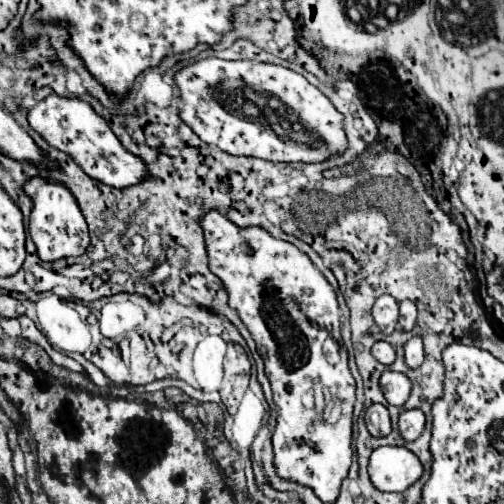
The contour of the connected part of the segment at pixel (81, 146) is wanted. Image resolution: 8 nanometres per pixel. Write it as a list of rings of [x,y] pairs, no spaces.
[[[50,95],[30,109],[28,121],[34,131],[38,131],[52,147],[68,153],[92,179],[98,179],[116,189],[124,189],[138,185],[150,177],[150,171],[146,171],[146,163],[126,151],[108,123],[100,115],[96,115],[94,109],[82,99]]]

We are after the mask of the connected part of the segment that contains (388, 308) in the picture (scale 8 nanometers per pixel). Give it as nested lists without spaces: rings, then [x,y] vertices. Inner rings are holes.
[[[382,295],[376,299],[374,307],[372,307],[372,315],[374,315],[374,321],[378,323],[380,331],[390,335],[396,325],[398,325],[398,301],[392,297],[392,295]]]

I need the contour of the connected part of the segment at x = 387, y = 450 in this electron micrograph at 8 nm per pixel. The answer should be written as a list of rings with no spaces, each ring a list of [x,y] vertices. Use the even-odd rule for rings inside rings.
[[[384,445],[372,451],[368,473],[380,491],[406,491],[422,475],[420,459],[406,447]]]

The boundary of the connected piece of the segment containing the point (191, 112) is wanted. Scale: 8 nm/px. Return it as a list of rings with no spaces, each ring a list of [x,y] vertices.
[[[204,59],[176,73],[176,85],[182,93],[180,117],[208,145],[216,145],[230,155],[258,157],[282,163],[322,163],[348,149],[348,139],[342,127],[342,113],[326,95],[308,79],[288,67],[258,63],[258,61],[224,61]]]

